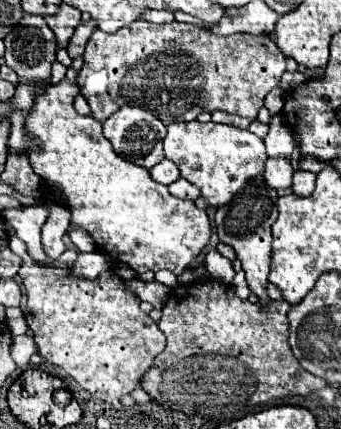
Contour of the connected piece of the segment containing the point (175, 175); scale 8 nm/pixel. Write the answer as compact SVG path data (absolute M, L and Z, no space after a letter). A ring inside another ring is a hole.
M164 158L154 168L150 168L150 176L152 176L154 182L160 182L160 184L168 186L168 184L172 184L180 178L180 172L178 172L178 166L172 160Z

